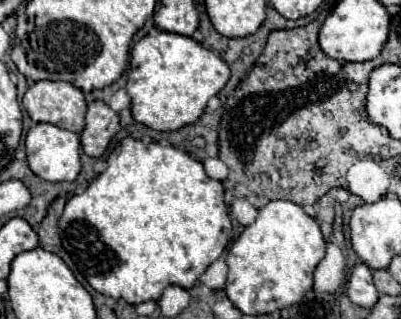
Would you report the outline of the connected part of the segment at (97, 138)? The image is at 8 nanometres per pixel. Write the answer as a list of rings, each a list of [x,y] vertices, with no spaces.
[[[96,100],[88,106],[86,112],[86,128],[80,134],[82,150],[88,156],[102,156],[108,148],[112,136],[120,130],[120,118],[114,110],[110,110],[102,100]]]

